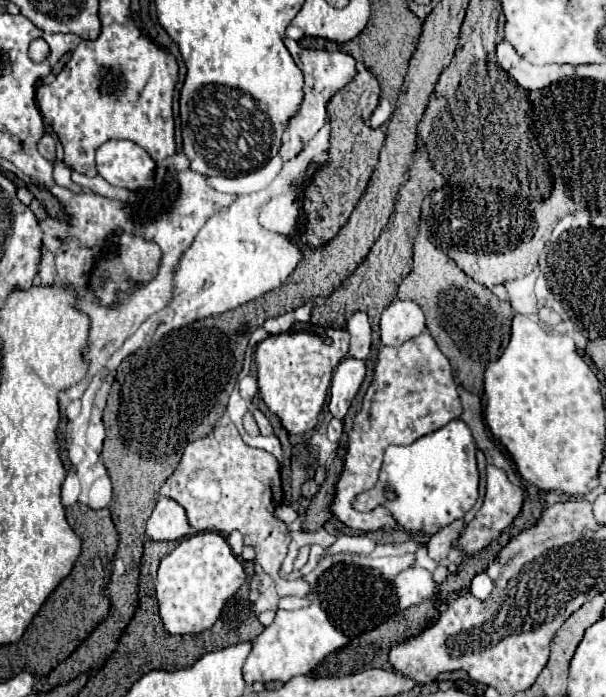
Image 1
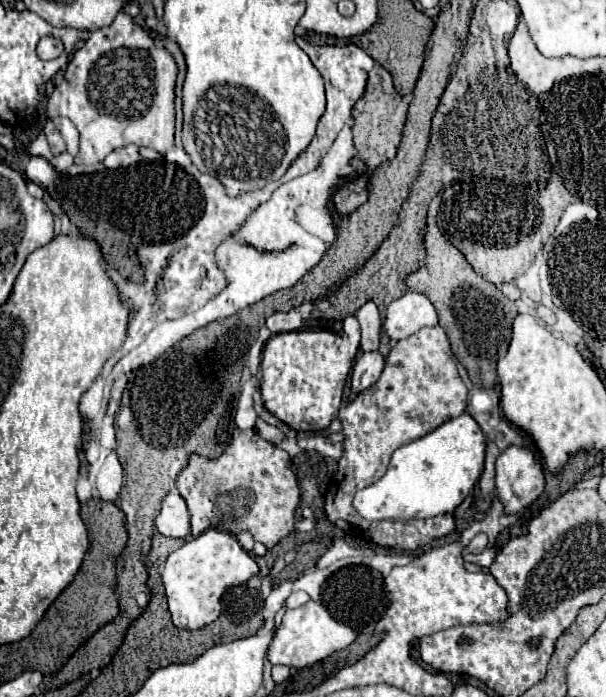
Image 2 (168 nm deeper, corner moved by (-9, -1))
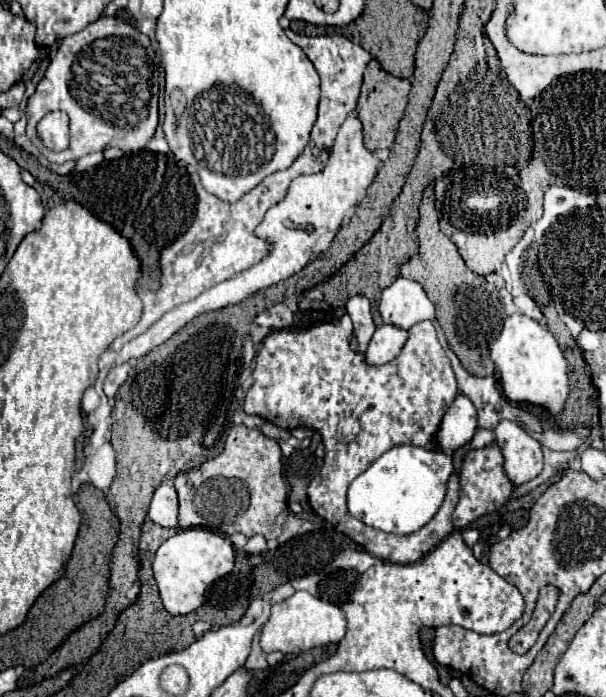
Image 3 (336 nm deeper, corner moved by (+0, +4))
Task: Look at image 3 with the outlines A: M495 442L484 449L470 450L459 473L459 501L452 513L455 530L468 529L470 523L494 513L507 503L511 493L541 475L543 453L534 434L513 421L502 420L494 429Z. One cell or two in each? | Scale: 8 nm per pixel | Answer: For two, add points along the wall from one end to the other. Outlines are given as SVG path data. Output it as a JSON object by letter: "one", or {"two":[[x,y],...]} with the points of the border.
{"A":{"two":[[495,441],[499,449],[500,465],[503,473],[514,488]]}}

